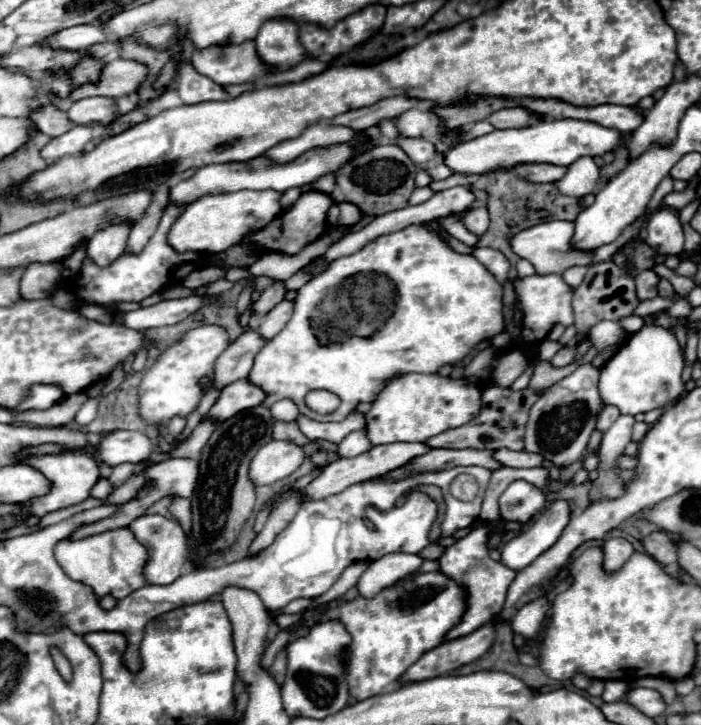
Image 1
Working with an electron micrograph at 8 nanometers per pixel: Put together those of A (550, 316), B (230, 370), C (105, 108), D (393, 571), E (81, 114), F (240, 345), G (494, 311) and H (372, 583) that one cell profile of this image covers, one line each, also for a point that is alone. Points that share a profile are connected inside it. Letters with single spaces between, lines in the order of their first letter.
A
B F
C E
D H
G

